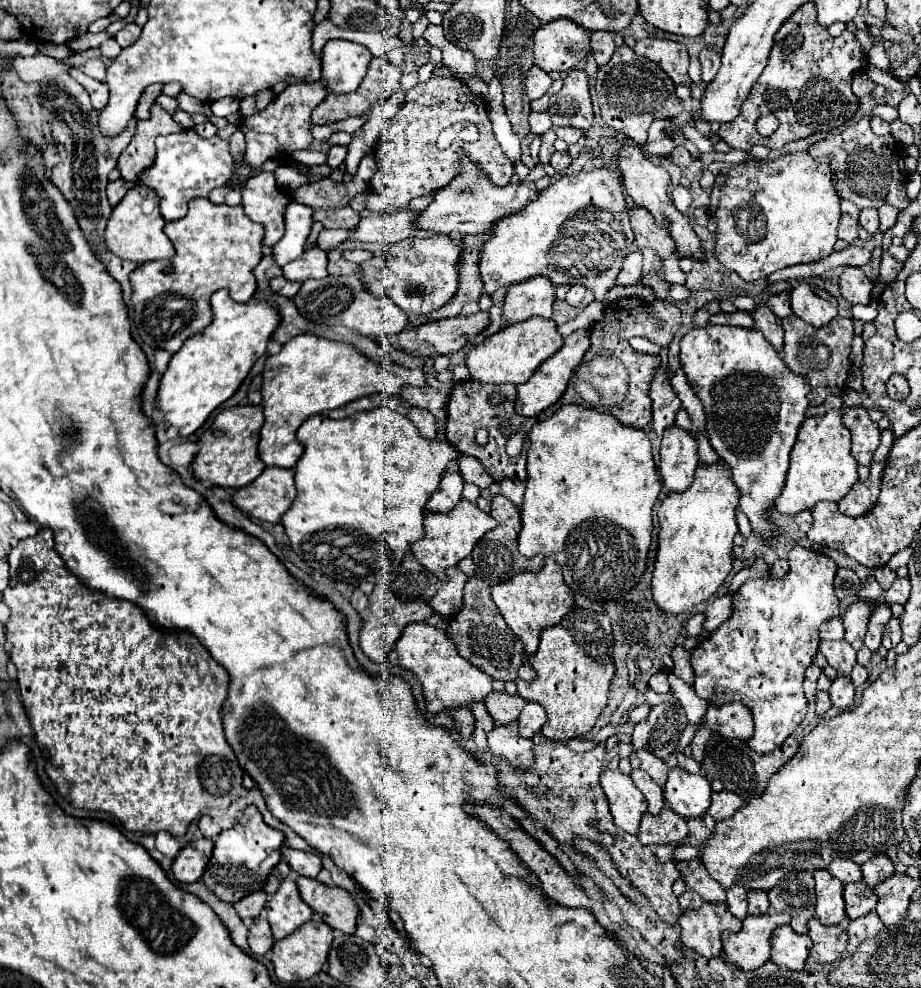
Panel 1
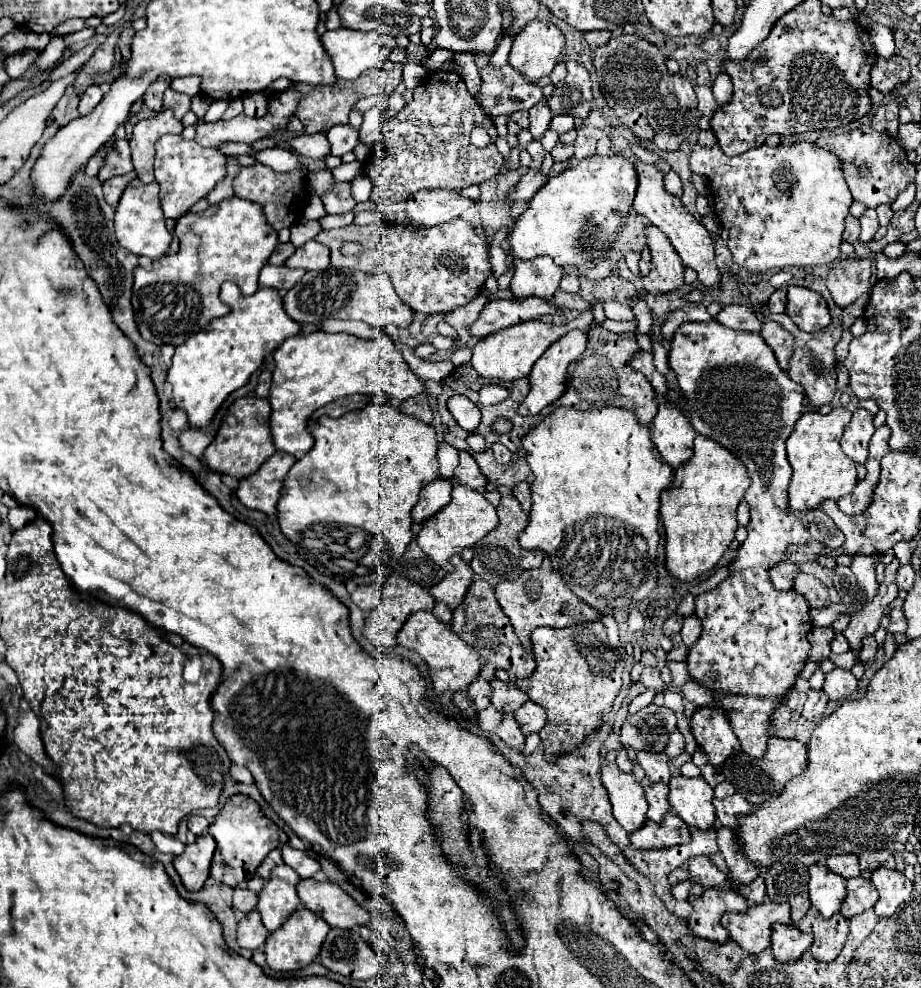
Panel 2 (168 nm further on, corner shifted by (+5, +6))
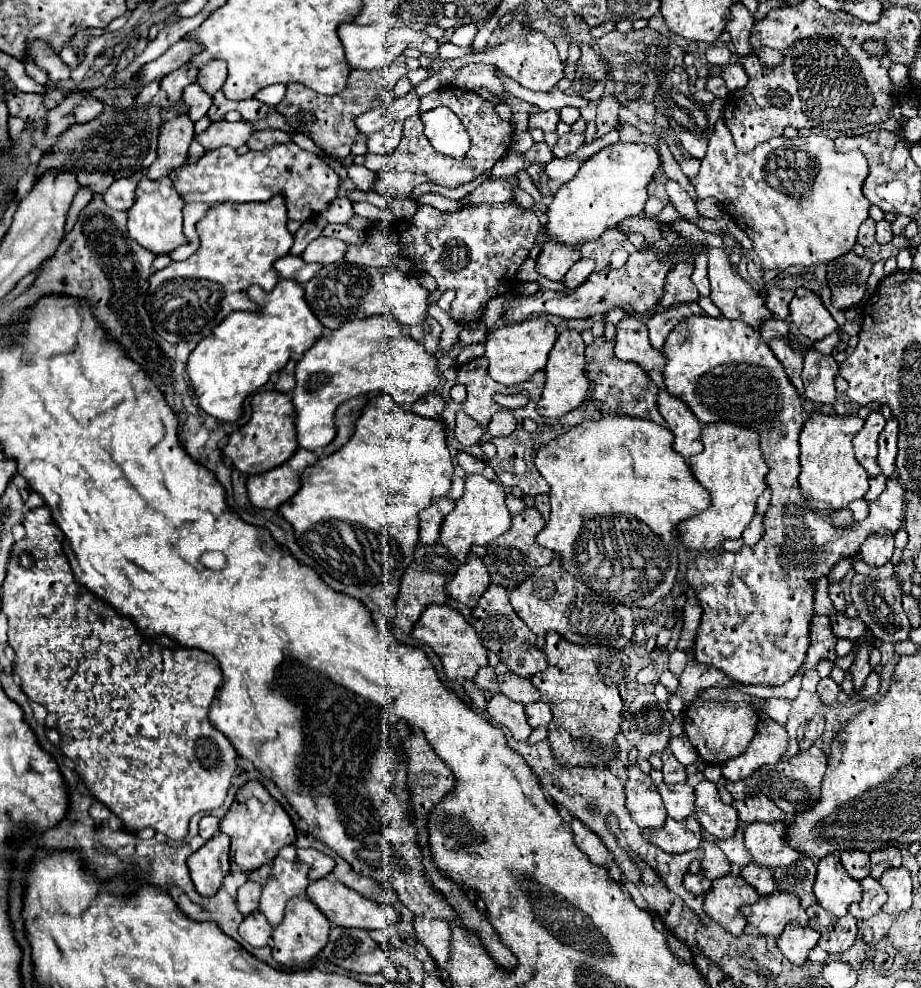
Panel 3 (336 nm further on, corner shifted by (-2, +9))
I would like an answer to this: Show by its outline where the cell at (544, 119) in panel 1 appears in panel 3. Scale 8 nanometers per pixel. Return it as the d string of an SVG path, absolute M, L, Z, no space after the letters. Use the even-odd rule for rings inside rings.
M547 110L547 112L537 112L529 116L529 128L541 128L543 132L555 130L559 122L559 112L557 110Z

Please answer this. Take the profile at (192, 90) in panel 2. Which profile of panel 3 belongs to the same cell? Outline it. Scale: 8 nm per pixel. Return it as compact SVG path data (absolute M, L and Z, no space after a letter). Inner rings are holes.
M213 60L213 62L205 64L203 68L199 68L199 74L195 78L195 84L201 84L203 90L209 96L213 96L223 86L225 78L227 78L227 66L225 66L225 62Z

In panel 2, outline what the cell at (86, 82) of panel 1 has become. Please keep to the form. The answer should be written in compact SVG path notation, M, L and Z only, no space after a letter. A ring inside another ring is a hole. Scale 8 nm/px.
M92 85L92 87L88 87L86 93L84 93L82 99L80 99L78 113L80 113L80 115L88 115L88 113L90 113L98 103L100 103L102 97L104 97L104 93L102 93L100 85Z

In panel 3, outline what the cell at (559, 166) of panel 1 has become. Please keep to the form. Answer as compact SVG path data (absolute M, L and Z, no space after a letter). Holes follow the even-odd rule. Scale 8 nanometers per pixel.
M569 132L569 134L561 136L561 138L557 140L555 148L553 148L555 158L565 158L565 156L573 154L575 150L579 150L579 148L583 146L583 140L585 140L585 136L583 136L583 134L573 134L573 132Z

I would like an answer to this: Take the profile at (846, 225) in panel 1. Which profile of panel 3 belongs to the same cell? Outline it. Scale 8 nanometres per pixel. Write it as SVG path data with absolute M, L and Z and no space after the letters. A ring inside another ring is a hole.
M867 218L867 220L861 224L857 242L859 242L861 246L871 246L871 244L875 242L875 220L873 220L873 218Z

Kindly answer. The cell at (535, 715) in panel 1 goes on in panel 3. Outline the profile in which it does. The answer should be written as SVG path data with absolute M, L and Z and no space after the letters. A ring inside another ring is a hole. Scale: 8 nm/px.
M537 700L531 704L525 704L525 714L527 714L527 722L531 728L539 728L539 726L547 726L551 722L551 708L549 704Z

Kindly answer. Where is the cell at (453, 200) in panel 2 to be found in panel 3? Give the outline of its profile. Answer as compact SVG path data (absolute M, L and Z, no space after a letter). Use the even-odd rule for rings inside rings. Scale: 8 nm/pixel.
M507 176L507 178L497 178L491 182L483 182L479 188L475 188L471 194L467 194L463 200L469 206L485 204L485 202L509 202L513 200L513 186L517 178Z

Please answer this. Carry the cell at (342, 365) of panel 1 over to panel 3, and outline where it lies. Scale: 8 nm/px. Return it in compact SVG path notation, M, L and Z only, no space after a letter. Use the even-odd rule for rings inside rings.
M371 316L365 320L345 322L337 330L329 330L321 338L317 338L315 344L303 354L303 358L295 366L295 386L291 390L291 402L295 406L297 442L305 450L319 450L327 446L335 438L335 408L353 396L383 390L389 392L399 406L411 406L419 396L433 392L437 384L439 376L435 356L425 352L425 348L409 334L403 334L401 326L397 324L397 320L393 320L393 316Z

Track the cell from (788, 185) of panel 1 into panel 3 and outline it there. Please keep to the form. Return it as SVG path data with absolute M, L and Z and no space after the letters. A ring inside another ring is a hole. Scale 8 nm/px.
M717 120L715 130L709 138L707 154L701 160L699 173L693 178L699 200L713 196L733 222L749 236L755 254L765 268L785 270L789 266L815 266L831 262L853 250L857 240L857 230L861 222L869 216L869 200L861 194L863 180L867 178L867 160L861 152L837 152L831 138L821 134L811 134L803 138L773 138L759 144L749 154L737 152L729 130L723 130L723 120Z

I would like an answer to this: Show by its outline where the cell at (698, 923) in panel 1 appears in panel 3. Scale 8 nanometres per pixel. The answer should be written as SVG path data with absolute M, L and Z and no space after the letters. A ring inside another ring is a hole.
M729 874L719 880L713 880L711 890L705 894L703 910L711 920L721 924L729 934L739 936L747 924L739 914L739 906L753 904L758 899L757 890L751 884L747 884L739 876Z

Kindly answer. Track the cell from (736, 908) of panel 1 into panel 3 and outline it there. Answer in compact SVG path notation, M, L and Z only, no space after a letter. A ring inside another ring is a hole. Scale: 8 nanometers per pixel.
M783 822L779 824L749 824L745 828L745 846L751 860L769 870L793 864L799 854L783 840Z

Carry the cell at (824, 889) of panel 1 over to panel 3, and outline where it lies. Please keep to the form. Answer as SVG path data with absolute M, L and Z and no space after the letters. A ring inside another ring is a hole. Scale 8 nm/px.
M829 854L819 860L813 892L817 896L817 902L835 916L845 916L849 904L861 900L859 882L847 876L835 854Z

